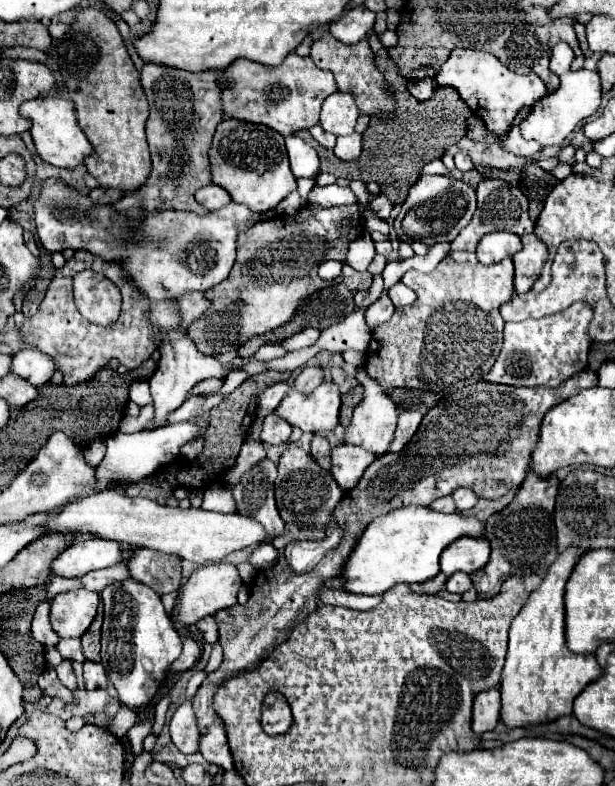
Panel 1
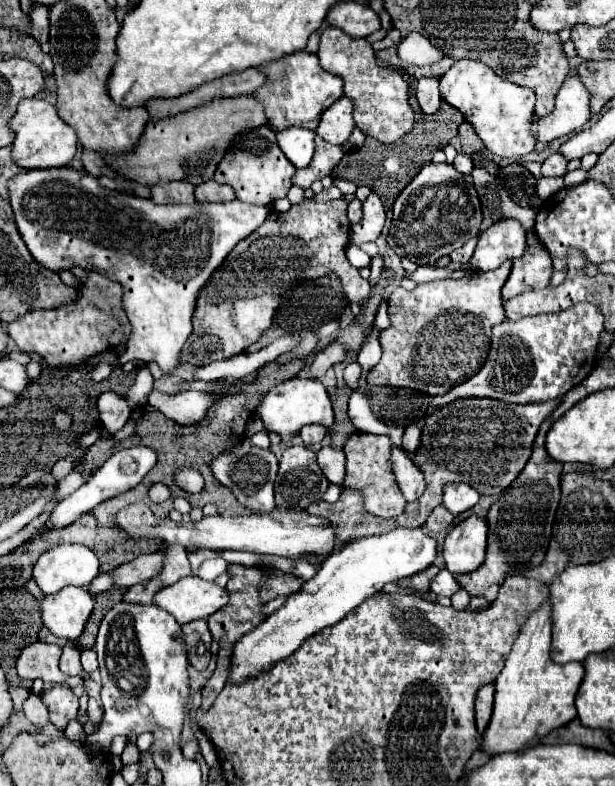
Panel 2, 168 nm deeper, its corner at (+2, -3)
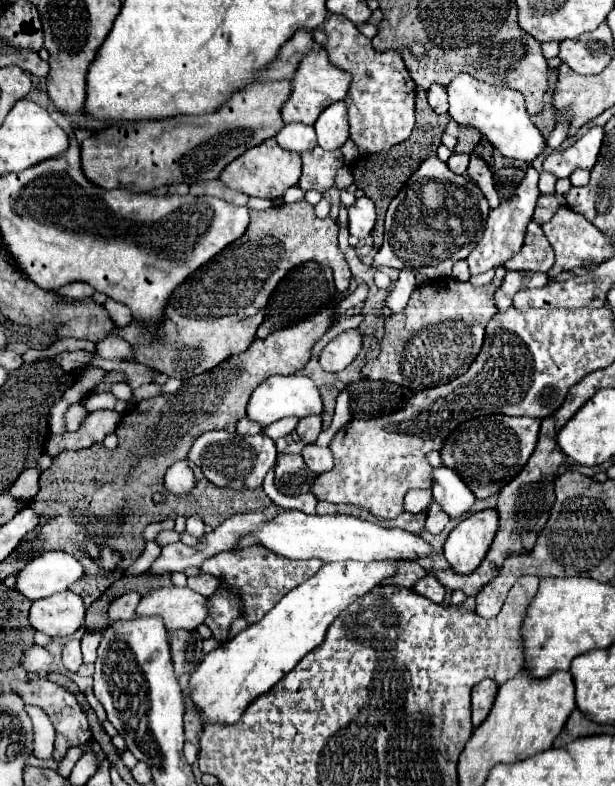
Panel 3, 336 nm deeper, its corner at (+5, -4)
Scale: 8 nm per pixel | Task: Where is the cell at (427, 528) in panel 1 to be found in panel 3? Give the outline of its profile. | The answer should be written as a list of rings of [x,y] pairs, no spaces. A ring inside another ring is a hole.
[[[338,561],[324,565],[314,577],[286,593],[258,623],[252,623],[234,639],[210,651],[190,677],[192,699],[200,707],[202,719],[236,723],[252,699],[270,691],[308,651],[322,643],[330,623],[348,605],[392,577],[396,569],[398,561]]]

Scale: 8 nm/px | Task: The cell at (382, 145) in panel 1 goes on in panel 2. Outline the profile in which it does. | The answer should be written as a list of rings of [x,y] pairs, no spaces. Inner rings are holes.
[[[417,102],[411,106],[415,110],[415,126],[409,134],[405,134],[403,138],[399,138],[393,144],[381,144],[379,140],[367,136],[363,148],[347,152],[331,174],[333,178],[343,178],[343,180],[355,182],[357,186],[369,186],[385,204],[387,216],[391,216],[391,206],[393,206],[395,198],[401,194],[401,190],[419,174],[419,170],[427,162],[431,162],[431,156],[435,150],[441,150],[449,144],[449,140],[457,134],[461,122],[465,120],[463,114],[459,114],[459,110],[455,110],[447,102],[443,102],[439,112],[431,114],[431,116],[423,114]]]

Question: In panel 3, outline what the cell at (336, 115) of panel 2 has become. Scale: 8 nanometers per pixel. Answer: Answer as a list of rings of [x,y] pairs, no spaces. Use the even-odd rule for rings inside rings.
[[[336,101],[334,105],[326,107],[318,121],[314,123],[316,135],[318,135],[318,145],[322,149],[334,151],[340,149],[348,135],[348,111],[346,111],[346,103],[344,101]]]

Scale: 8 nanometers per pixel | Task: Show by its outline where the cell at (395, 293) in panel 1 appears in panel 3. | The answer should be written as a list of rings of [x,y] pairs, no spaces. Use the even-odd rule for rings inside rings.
[[[436,467],[436,469],[432,469],[432,495],[434,495],[434,501],[450,517],[460,517],[476,501],[474,493],[448,467]]]

